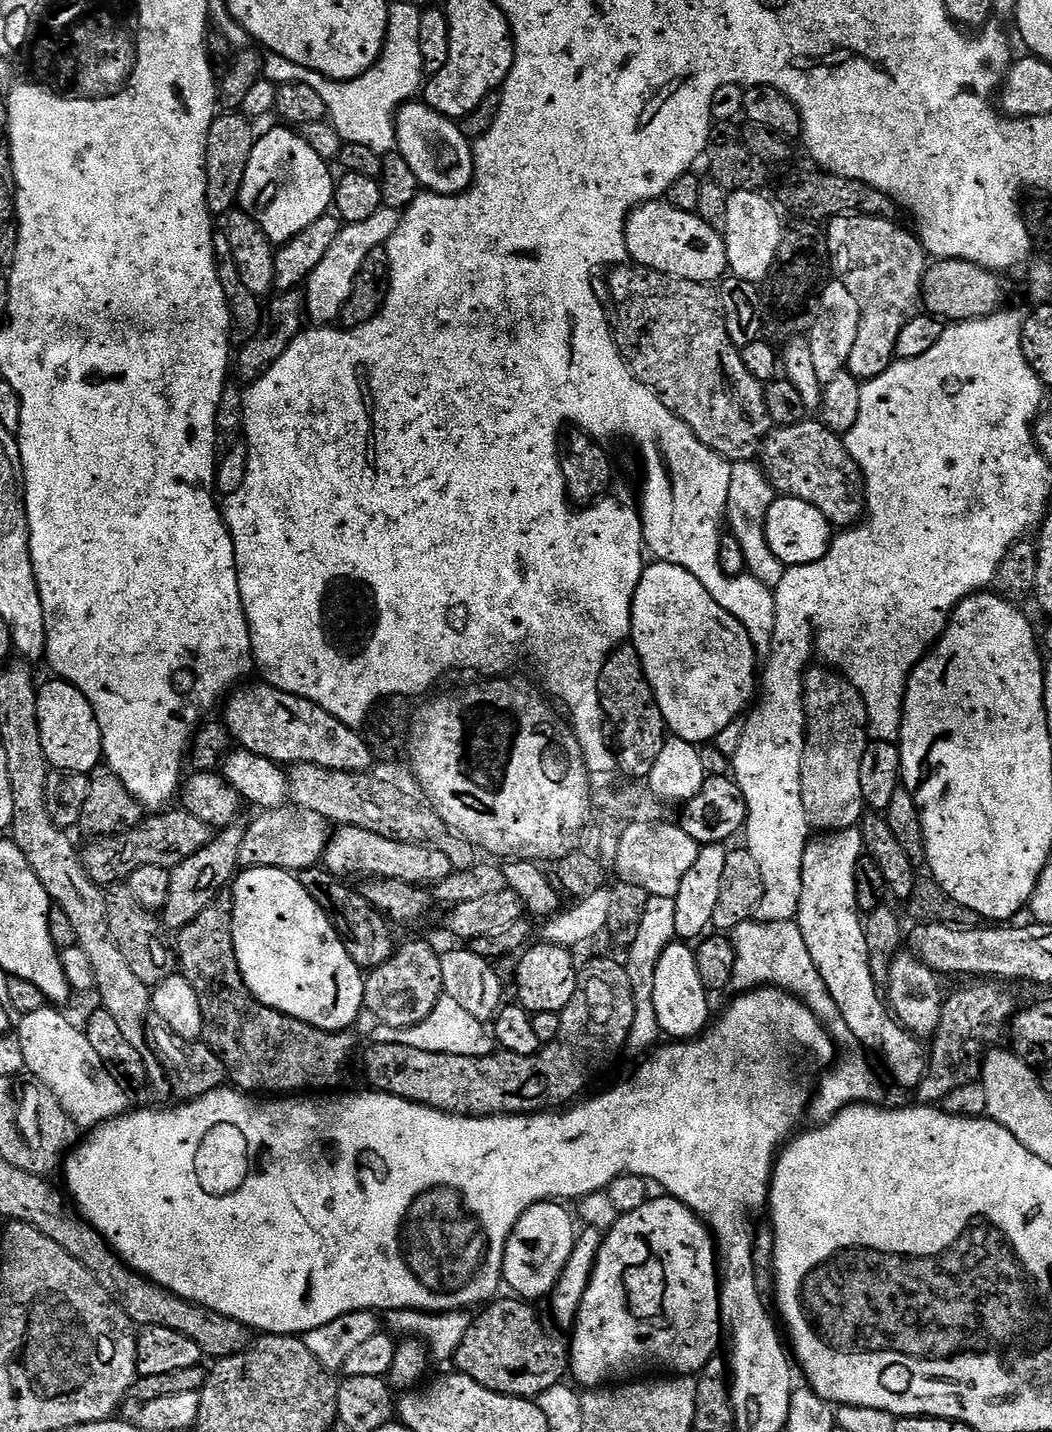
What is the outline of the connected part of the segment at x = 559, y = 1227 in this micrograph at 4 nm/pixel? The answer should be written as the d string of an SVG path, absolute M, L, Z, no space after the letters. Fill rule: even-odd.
M541 1202L530 1206L518 1218L510 1238L506 1242L503 1283L513 1288L517 1297L537 1302L551 1297L558 1278L570 1262L570 1254L576 1245L577 1221L560 1202ZM576 1223L576 1224L575 1224Z

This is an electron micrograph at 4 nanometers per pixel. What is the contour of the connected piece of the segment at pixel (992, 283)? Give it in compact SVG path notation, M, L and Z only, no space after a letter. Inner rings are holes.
M936 260L929 263L924 281L922 282L922 308L929 316L935 316L938 320L945 322L959 322L962 320L979 320L982 316L993 316L995 312L1001 311L1004 304L1004 284L999 275L991 272L989 268L978 266L974 262L965 260Z

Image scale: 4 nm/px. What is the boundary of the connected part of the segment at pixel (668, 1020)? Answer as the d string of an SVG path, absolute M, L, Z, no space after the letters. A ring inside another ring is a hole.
M684 942L668 944L666 950L662 950L662 958L658 958L658 970L654 970L654 1010L658 1014L661 1033L676 1042L687 1042L701 1035L710 1024L708 1000L710 994L702 986L702 977L698 975L695 951Z

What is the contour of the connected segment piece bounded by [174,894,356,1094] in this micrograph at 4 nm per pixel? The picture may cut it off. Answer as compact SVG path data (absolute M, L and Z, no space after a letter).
M222 894L190 926L179 929L175 937L174 947L178 957L178 968L183 976L194 986L194 994L198 994L198 1006L202 1006L203 1043L226 1066L231 1083L241 1092L249 1094L304 1094L307 1088L320 1094L332 1087L344 1076L348 1063L352 1060L352 1051L356 1048L356 1040L351 1031L327 1032L321 1028L310 1026L293 1016L282 1014L270 1006L263 1004L246 986L242 978L242 970L238 966L238 958L234 950L234 902L231 895Z

